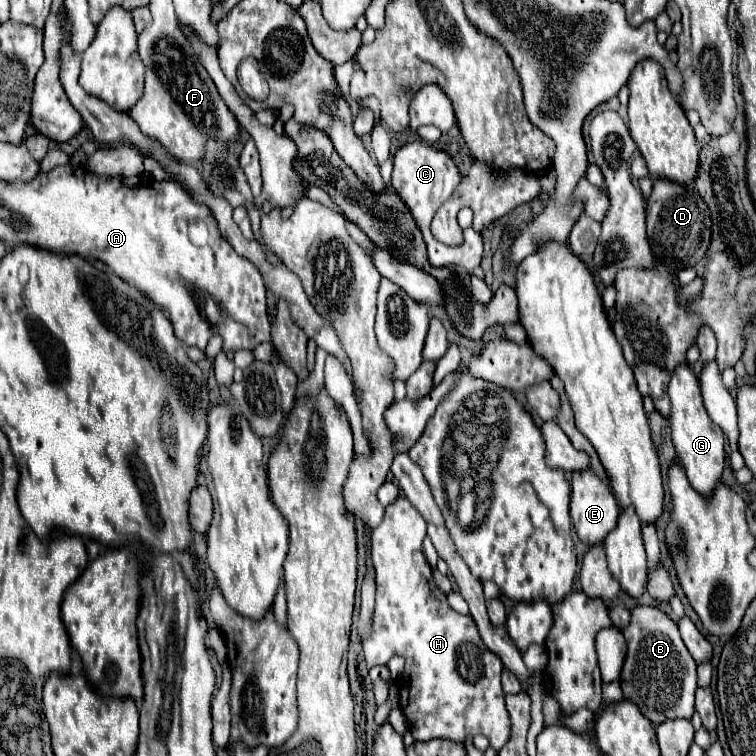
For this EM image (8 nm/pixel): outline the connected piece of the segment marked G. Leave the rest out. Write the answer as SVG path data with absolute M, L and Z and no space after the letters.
M679 365L675 369L667 391L671 397L671 417L669 417L671 439L677 449L679 463L685 469L693 489L703 497L707 497L707 495L711 497L715 485L721 481L721 473L725 467L725 433L709 417L709 413L703 405L699 381L695 379L695 375L691 375L689 365Z

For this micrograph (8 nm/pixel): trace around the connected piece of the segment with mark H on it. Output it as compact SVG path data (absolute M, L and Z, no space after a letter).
M399 495L391 505L385 507L381 525L371 535L371 557L377 567L377 601L373 617L373 633L363 641L363 653L367 667L385 665L391 655L401 655L405 659L405 671L399 679L399 705L407 717L409 731L417 741L431 739L451 739L463 743L467 735L485 735L489 745L499 751L507 743L511 725L505 709L505 693L501 689L501 659L489 651L479 637L475 621L467 615L457 613L449 607L445 593L435 585L431 577L431 567L423 557L425 523L419 511L411 507L405 495Z

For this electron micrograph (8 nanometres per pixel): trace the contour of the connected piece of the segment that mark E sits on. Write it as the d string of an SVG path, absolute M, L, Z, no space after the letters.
M575 471L571 475L571 521L577 531L577 537L585 545L597 545L603 543L605 535L615 527L619 519L619 505L611 493L611 489L591 471Z

